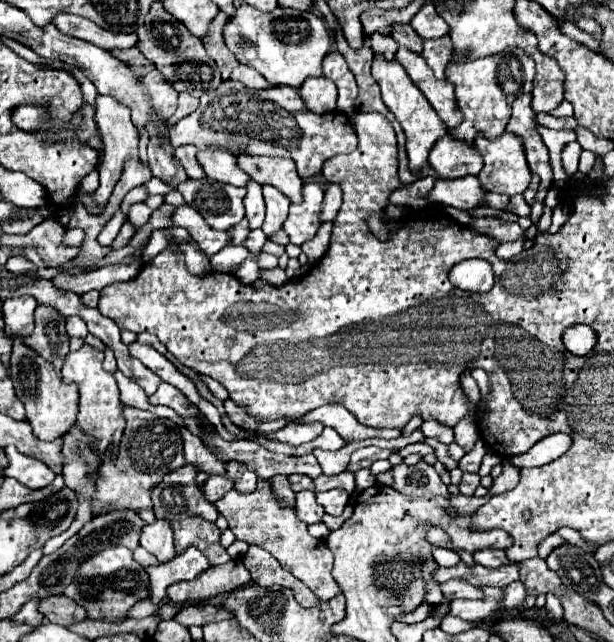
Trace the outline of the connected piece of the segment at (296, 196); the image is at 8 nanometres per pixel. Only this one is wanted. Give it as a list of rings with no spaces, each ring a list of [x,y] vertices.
[[[239,154],[237,166],[247,172],[259,184],[271,184],[281,190],[291,202],[301,202],[301,186],[303,180],[295,170],[295,162],[291,158],[269,158],[269,156],[251,156]]]

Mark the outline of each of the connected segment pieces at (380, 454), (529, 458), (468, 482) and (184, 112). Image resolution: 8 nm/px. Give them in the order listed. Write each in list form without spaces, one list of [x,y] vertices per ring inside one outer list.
[[[367,446],[367,448],[359,448],[351,454],[351,462],[349,462],[349,472],[357,472],[361,468],[369,468],[375,460],[379,458],[389,458],[391,450],[381,450],[375,446]]]
[[[555,432],[551,436],[545,436],[543,440],[539,440],[527,454],[523,456],[511,456],[507,458],[513,466],[523,468],[523,466],[543,466],[549,464],[553,460],[557,460],[559,456],[563,456],[569,448],[571,448],[573,440],[569,434],[565,432]]]
[[[463,474],[461,484],[459,484],[461,494],[471,496],[471,494],[475,492],[475,488],[477,488],[477,486],[479,486],[479,474]]]
[[[179,94],[179,106],[177,106],[175,114],[167,120],[167,124],[169,124],[169,126],[173,126],[173,124],[175,124],[175,122],[179,122],[181,118],[189,116],[191,112],[195,112],[195,110],[197,110],[197,106],[199,106],[199,100],[197,100],[197,98],[193,98],[191,94]]]

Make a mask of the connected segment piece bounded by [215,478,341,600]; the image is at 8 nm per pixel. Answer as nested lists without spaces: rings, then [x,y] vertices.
[[[257,480],[257,488],[249,494],[239,494],[231,490],[221,500],[215,502],[215,508],[227,518],[229,528],[235,532],[237,540],[245,540],[247,544],[257,544],[263,550],[271,552],[285,570],[289,570],[295,578],[299,578],[305,586],[309,586],[321,600],[331,600],[341,592],[339,584],[331,576],[333,554],[327,544],[319,538],[313,538],[307,532],[307,524],[297,518],[295,506],[283,506],[277,494],[271,490],[271,480]]]

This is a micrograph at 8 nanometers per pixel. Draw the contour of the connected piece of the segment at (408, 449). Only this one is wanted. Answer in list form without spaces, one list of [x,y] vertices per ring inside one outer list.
[[[414,443],[403,448],[399,452],[399,454],[401,457],[405,458],[411,454],[420,454],[422,456],[425,456],[427,453],[431,453],[431,452],[434,453],[434,450],[433,448],[431,448],[431,446],[425,443]]]

